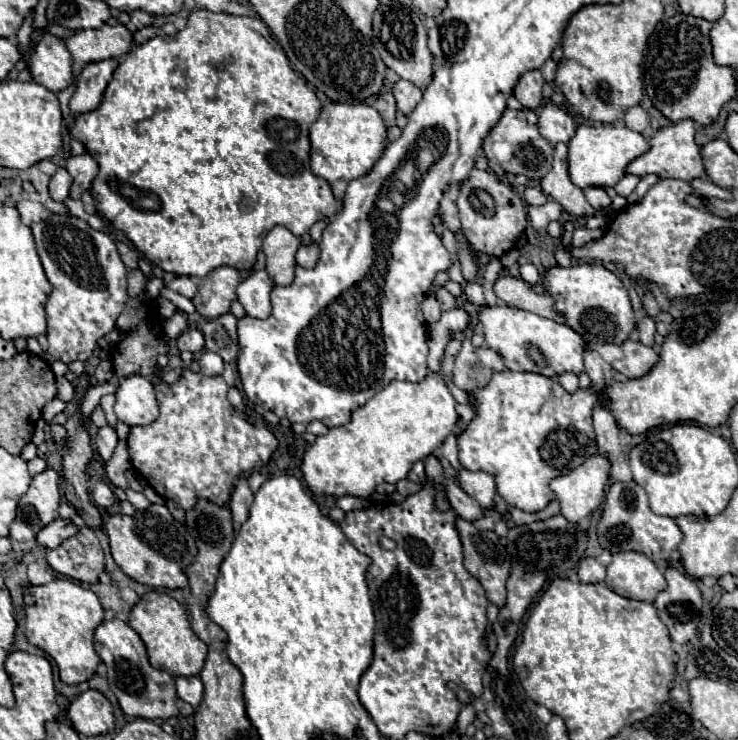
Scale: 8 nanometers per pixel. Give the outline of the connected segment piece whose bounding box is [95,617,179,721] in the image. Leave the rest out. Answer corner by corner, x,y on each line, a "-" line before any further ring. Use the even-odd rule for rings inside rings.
117,617
111,621
103,621
95,629
95,651
107,665
109,687
119,699
119,705
125,711
125,715
163,721
179,715
179,709
175,707
175,677
163,669
155,669
149,665
141,637
127,625
127,621

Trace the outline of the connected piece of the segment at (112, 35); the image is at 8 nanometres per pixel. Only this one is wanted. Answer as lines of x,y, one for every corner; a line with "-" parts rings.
105,25
101,29
79,31
77,35
65,39
71,55
73,55
73,73
79,75
81,67
109,57
123,57
135,47
133,33
123,25

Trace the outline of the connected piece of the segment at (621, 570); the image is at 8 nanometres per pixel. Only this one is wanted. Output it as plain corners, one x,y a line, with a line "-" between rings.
637,551
615,553
607,567
607,587
621,597
635,601
655,601
657,593
665,589
665,577
657,565

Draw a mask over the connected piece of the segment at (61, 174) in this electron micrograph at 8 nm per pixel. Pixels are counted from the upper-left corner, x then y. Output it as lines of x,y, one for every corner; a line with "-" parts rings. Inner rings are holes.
59,167
57,173
49,181
51,199
53,201
65,201
67,193
69,193
69,187
71,187
71,177
69,177
69,173
63,167

